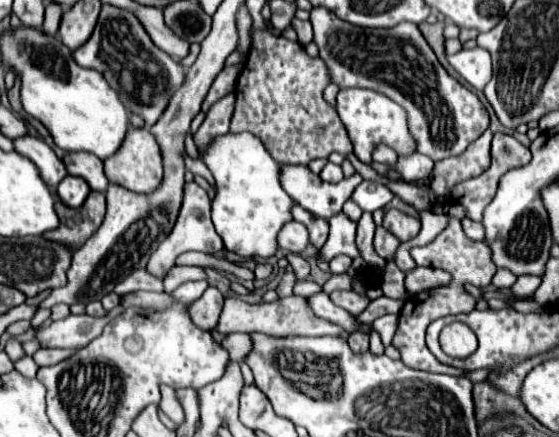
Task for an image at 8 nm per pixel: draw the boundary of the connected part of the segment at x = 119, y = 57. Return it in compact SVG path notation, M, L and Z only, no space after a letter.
M102 5L102 13L90 41L76 49L76 63L80 67L100 71L110 87L116 89L122 103L146 121L146 127L152 127L158 121L174 91L184 83L180 63L150 41L148 33L130 11L114 5Z

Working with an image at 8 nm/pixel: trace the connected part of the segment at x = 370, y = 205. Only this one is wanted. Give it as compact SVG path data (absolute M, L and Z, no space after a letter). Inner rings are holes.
M362 181L356 189L354 189L354 203L362 209L362 211L370 211L374 213L376 209L382 209L394 195L384 187L384 185L378 185L378 183L372 183L372 181Z

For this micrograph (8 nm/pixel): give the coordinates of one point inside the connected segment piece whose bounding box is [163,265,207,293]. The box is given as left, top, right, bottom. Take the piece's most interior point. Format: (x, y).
(177, 275)

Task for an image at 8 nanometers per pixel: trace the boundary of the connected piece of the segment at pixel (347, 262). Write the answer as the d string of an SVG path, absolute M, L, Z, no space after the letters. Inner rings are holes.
M339 255L330 261L330 272L332 274L341 274L347 272L352 264L352 261L353 260L346 255Z

